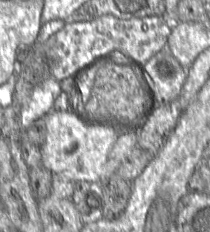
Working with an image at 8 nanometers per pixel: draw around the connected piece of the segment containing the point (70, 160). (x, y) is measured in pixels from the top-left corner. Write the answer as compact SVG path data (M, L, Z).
M52 110L43 117L45 139L40 146L41 165L53 174L74 182L101 184L106 179L106 163L118 135L109 127L86 126L73 114Z

